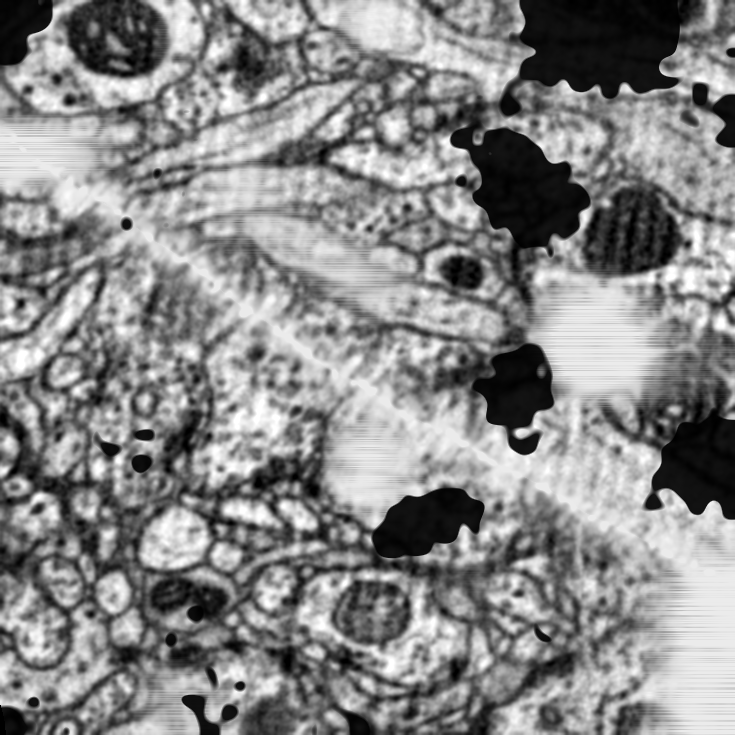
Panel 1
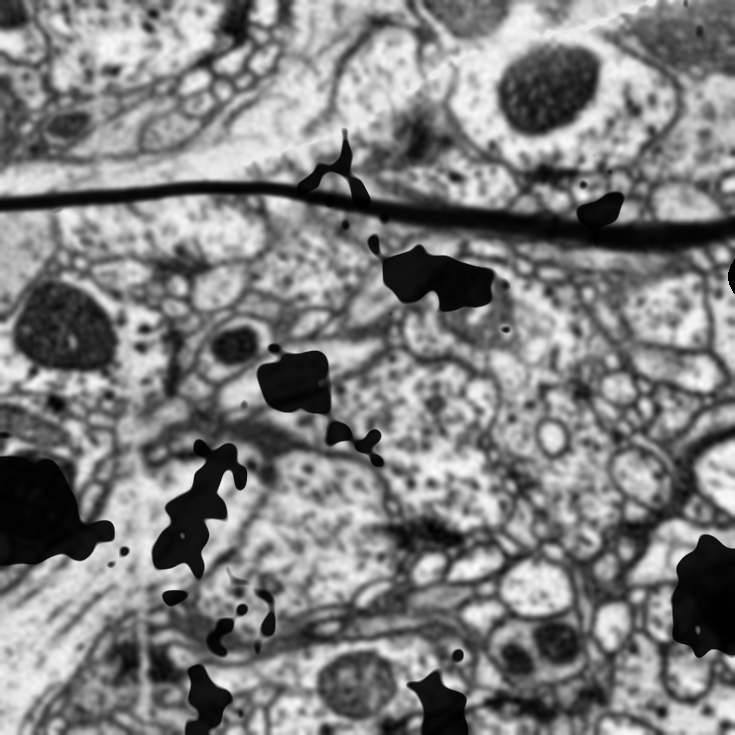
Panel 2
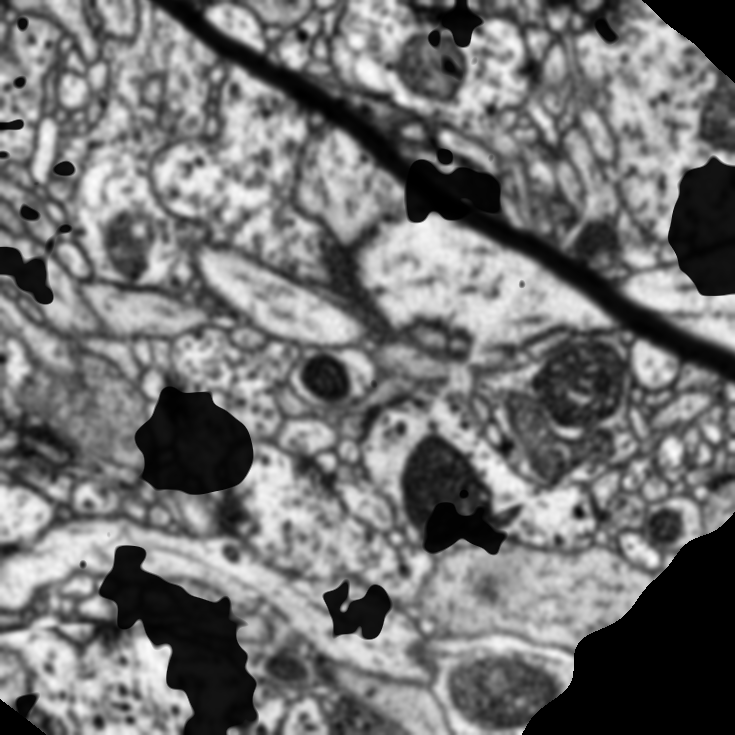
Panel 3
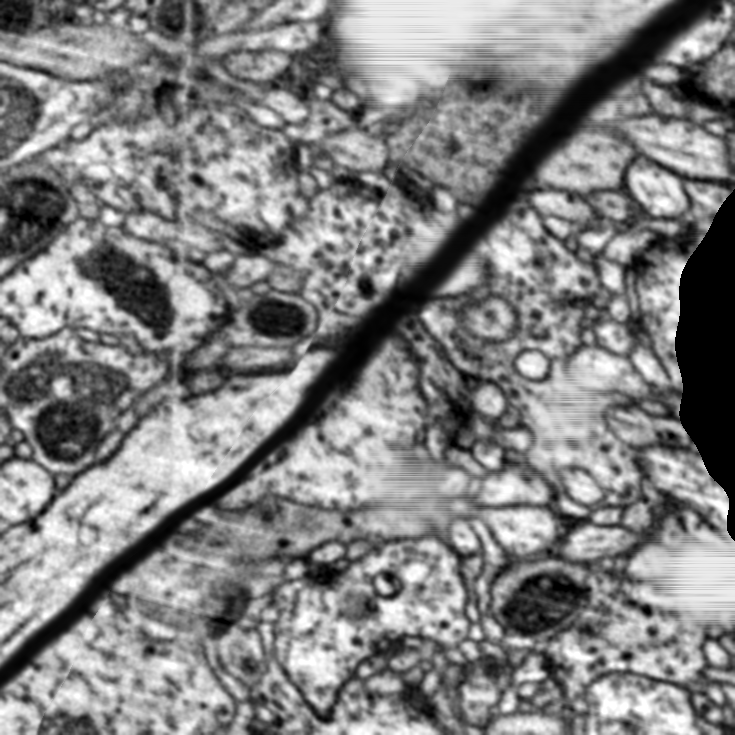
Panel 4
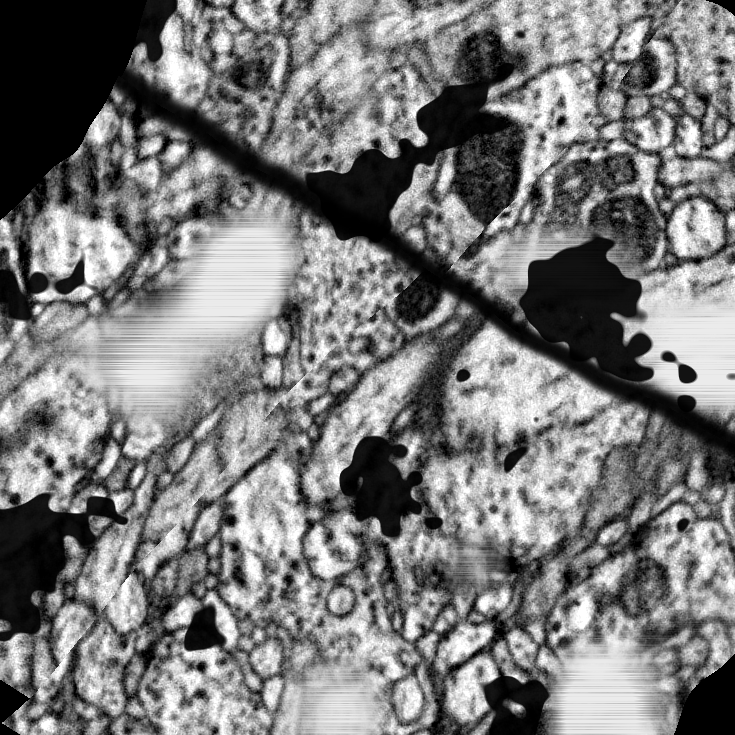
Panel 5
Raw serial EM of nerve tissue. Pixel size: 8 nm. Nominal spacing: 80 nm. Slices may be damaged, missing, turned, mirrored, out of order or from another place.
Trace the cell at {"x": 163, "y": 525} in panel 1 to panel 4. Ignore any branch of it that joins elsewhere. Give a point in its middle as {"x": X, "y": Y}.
{"x": 526, "y": 532}

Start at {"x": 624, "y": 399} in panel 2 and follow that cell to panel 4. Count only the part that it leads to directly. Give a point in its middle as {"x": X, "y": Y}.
{"x": 617, "y": 337}

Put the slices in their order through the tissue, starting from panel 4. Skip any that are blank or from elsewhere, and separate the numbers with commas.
4, 5, 3, 2, 1

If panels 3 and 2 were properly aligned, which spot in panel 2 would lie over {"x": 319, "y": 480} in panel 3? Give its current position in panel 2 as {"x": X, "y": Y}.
{"x": 172, "y": 267}

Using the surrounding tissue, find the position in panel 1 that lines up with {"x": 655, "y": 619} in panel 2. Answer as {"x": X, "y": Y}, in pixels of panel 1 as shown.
{"x": 66, "y": 585}

